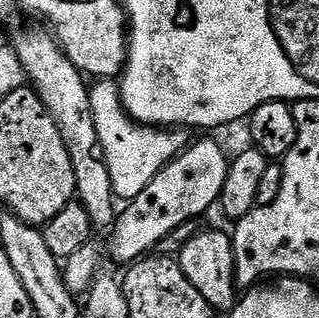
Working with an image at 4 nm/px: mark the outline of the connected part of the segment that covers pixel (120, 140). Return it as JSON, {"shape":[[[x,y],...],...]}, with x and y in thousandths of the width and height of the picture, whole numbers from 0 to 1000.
{"shape":[[[310,252],[295,267],[279,283],[292,377],[304,403],[304,440],[342,528],[342,566],[354,566],[364,626],[408,629],[455,604],[467,566],[480,566],[520,509],[539,509],[580,469],[592,434],[549,403],[439,396],[398,362],[386,311],[373,305],[373,274],[357,255]]]}

